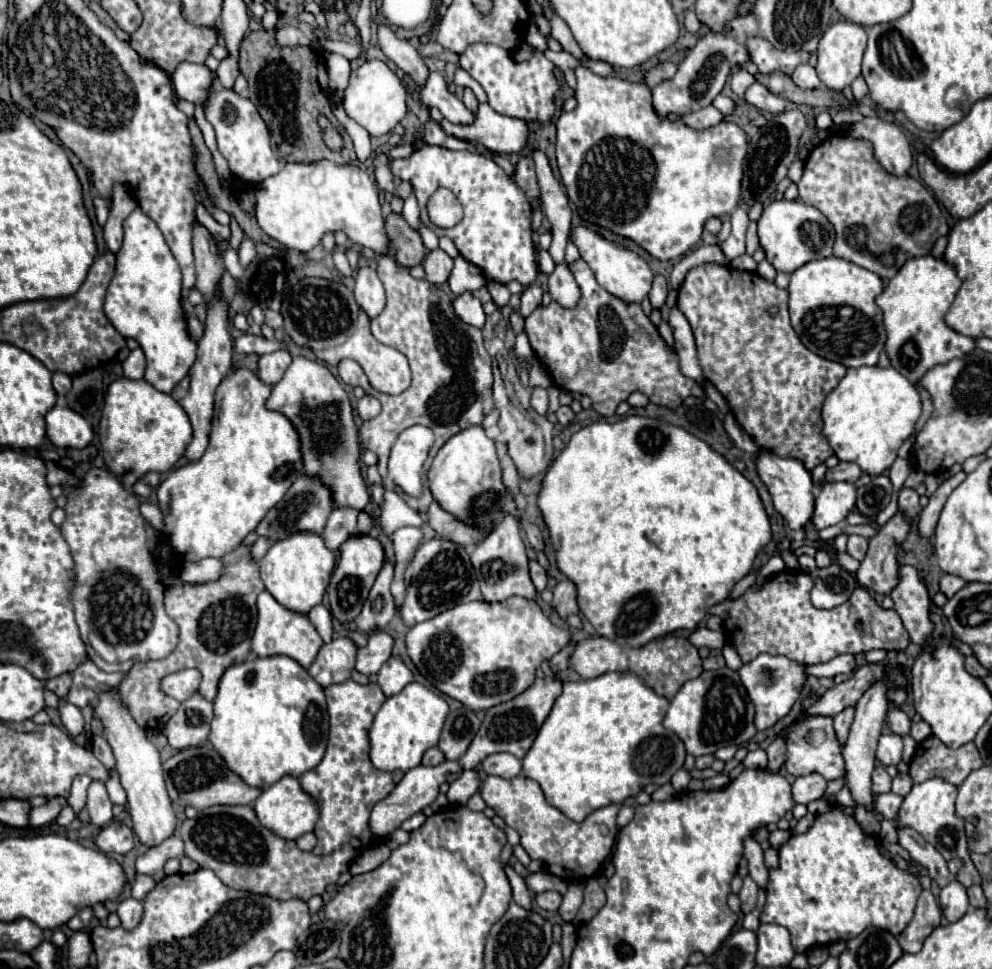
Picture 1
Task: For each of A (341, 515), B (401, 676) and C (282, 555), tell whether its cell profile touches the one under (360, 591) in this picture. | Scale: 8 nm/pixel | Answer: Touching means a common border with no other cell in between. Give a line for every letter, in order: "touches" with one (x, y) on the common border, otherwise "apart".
A: touches (344, 541)
B: apart
C: touches (331, 573)

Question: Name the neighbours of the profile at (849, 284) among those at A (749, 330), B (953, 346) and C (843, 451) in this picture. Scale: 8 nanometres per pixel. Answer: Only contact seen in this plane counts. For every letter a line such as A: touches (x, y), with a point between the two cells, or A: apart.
A: touches (802, 341)
B: touches (882, 314)
C: touches (862, 365)

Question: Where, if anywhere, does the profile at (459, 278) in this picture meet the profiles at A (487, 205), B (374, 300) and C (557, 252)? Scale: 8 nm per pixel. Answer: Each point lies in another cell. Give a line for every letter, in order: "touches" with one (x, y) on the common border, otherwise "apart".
A: touches (464, 258)
B: apart
C: apart

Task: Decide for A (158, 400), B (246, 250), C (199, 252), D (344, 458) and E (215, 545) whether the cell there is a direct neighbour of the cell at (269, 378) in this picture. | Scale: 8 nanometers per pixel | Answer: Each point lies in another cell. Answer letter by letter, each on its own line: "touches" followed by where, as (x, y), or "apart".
A: apart
B: apart
C: apart
D: touches (283, 373)
E: touches (262, 381)

